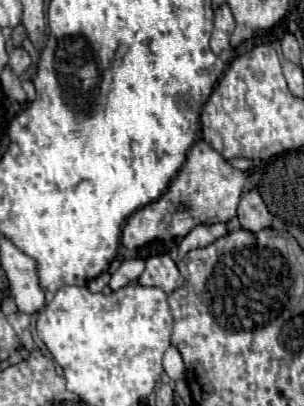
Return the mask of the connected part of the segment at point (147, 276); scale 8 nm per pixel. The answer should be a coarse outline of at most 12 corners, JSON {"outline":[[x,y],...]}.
{"outline":[[168,255],[146,259],[138,277],[144,287],[166,293],[182,287],[184,279]]}

